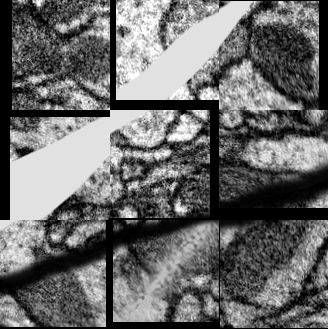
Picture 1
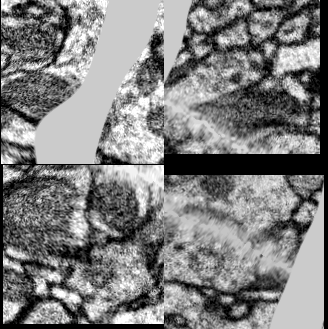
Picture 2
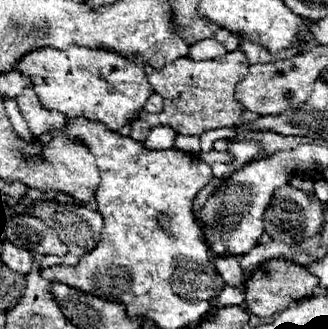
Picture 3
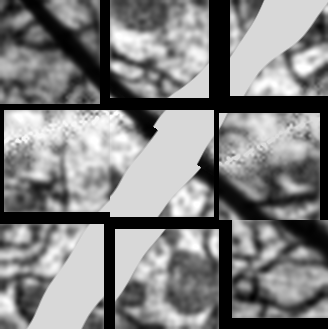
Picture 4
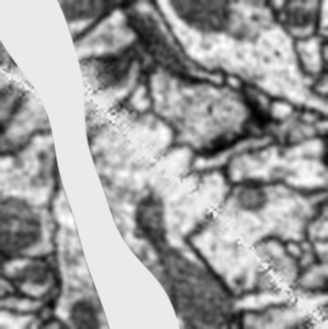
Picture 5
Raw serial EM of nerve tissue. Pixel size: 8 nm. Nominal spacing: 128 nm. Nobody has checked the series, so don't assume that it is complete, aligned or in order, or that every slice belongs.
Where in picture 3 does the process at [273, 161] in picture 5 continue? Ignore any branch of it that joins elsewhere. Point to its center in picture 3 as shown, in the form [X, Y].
[245, 151]

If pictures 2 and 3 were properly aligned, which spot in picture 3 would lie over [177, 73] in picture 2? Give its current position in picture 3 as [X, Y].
[218, 86]

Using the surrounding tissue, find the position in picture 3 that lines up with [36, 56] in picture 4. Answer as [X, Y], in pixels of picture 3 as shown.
[90, 73]

